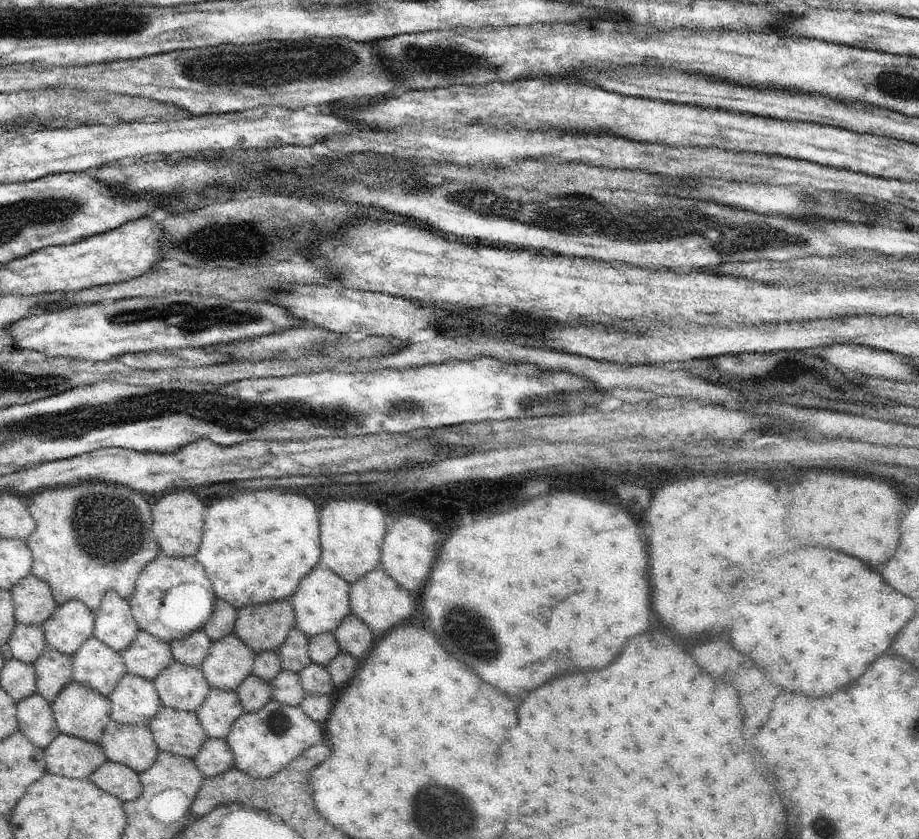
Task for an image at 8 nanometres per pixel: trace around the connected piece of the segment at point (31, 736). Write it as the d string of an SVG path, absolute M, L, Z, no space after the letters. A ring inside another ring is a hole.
M38 693L17 703L17 719L20 732L40 749L60 733L50 703Z

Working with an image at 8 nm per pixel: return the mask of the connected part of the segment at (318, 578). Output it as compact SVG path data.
M314 567L308 576L304 577L294 596L290 599L296 612L295 626L298 626L309 638L324 632L333 632L340 622L351 613L350 587L338 574L323 567Z

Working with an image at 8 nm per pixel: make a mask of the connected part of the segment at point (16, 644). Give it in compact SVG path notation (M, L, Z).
M18 624L7 642L13 658L34 665L48 645L40 624Z

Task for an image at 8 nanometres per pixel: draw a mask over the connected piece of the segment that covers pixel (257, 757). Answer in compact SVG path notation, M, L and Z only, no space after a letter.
M270 700L254 714L243 713L234 722L226 739L234 754L234 767L250 778L269 779L304 750L323 740L323 726L308 718L300 706Z

